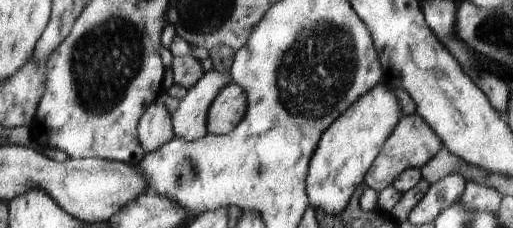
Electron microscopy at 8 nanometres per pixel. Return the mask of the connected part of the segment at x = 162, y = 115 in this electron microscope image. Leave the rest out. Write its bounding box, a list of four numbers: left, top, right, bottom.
[139,93,174,153]

